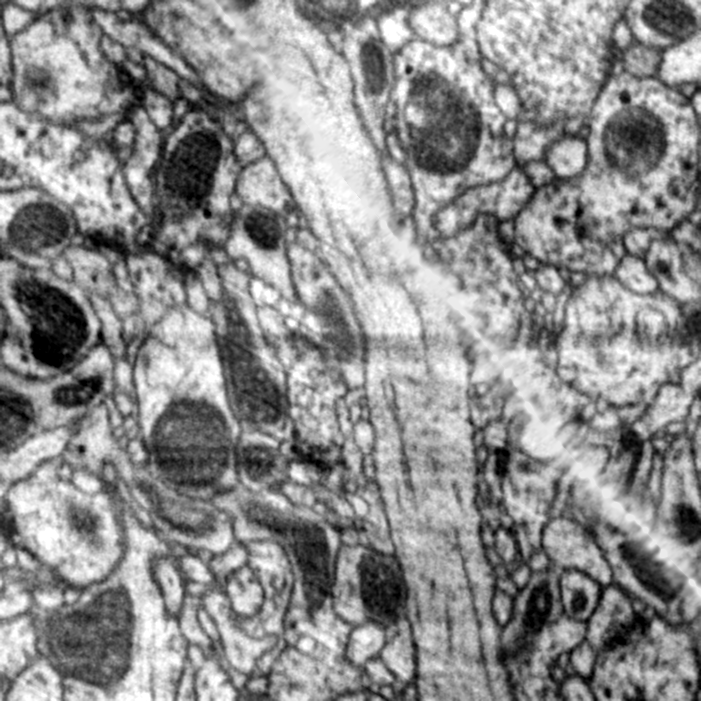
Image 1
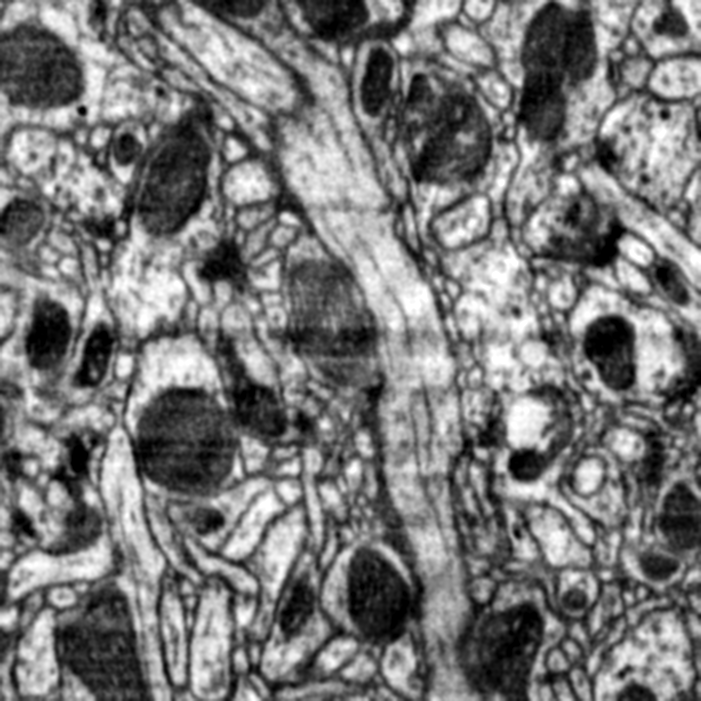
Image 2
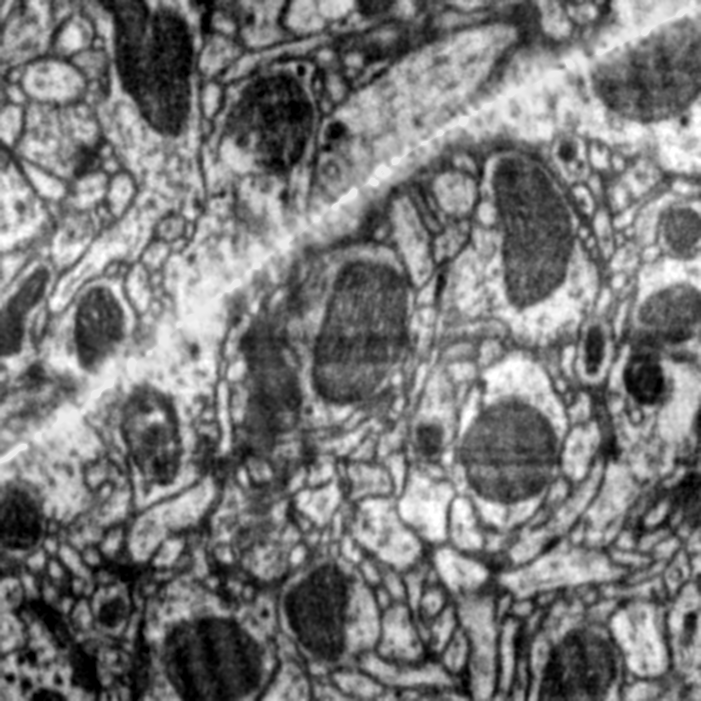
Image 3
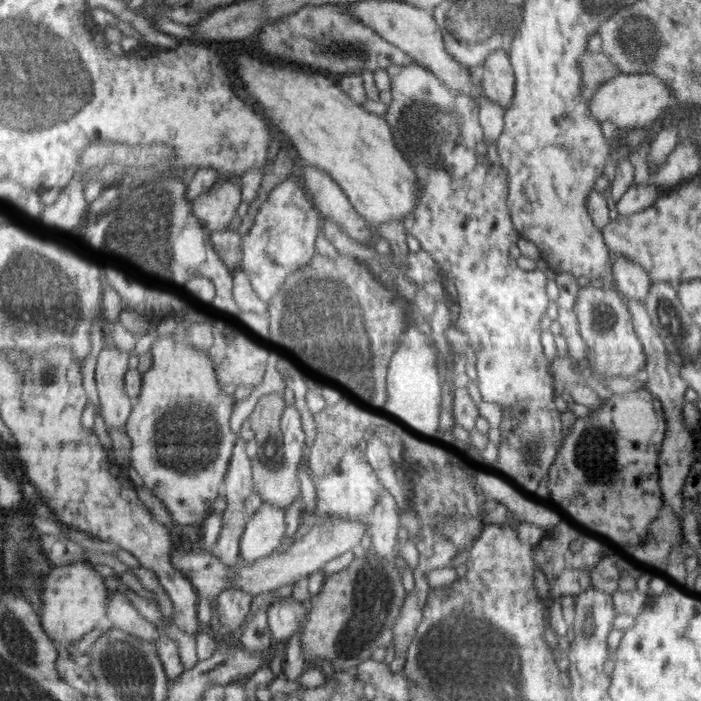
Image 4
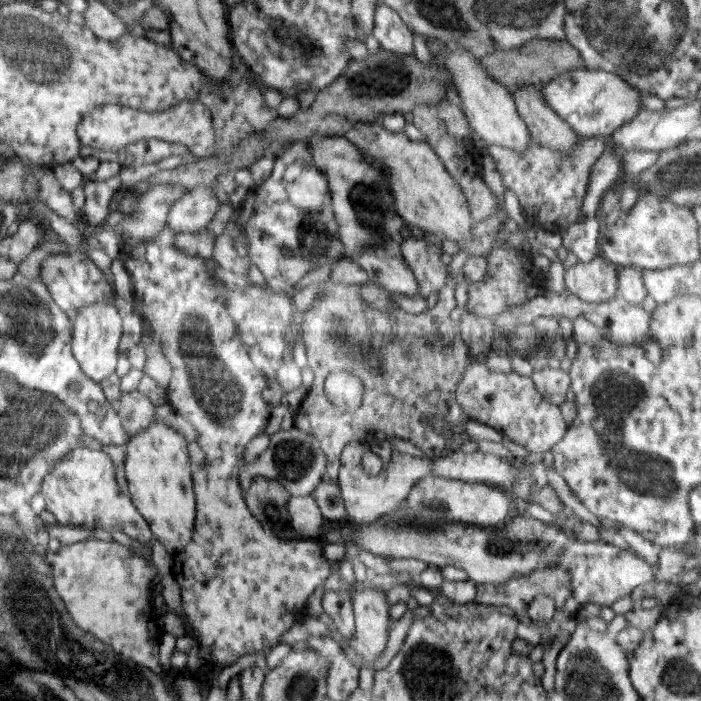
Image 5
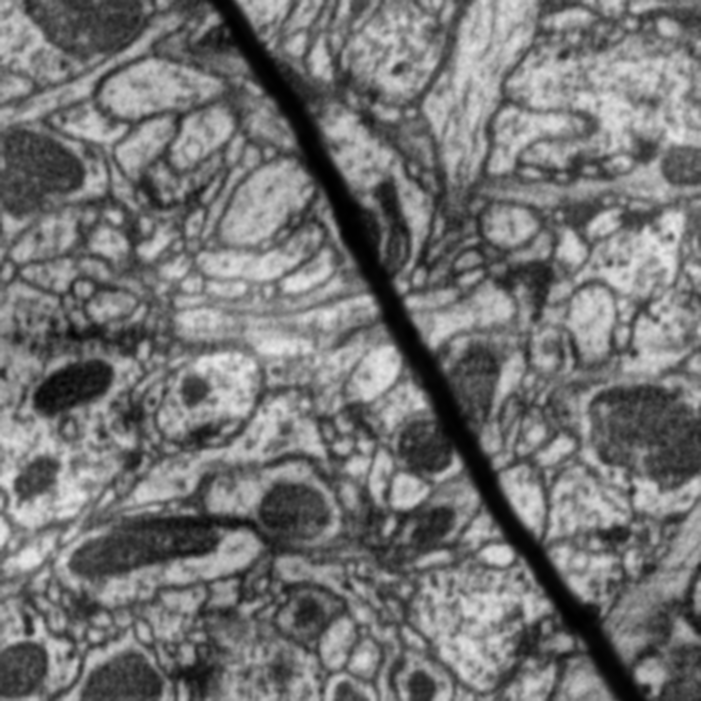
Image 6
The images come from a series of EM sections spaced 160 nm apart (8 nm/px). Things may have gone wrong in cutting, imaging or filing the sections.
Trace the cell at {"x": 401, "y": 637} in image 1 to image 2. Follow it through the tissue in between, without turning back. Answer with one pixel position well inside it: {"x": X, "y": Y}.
{"x": 399, "y": 666}

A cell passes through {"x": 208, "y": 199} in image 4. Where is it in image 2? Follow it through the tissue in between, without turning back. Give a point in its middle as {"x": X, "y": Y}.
{"x": 252, "y": 182}

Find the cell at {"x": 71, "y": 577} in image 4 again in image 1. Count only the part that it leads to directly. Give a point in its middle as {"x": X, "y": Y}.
{"x": 36, "y": 698}

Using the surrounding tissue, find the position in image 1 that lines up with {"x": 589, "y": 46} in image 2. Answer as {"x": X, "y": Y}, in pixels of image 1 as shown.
{"x": 583, "y": 39}

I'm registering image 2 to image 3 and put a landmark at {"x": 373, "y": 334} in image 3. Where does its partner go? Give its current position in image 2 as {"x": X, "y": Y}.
{"x": 319, "y": 329}

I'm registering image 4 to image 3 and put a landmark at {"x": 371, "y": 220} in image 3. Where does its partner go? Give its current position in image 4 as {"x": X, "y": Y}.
{"x": 316, "y": 223}

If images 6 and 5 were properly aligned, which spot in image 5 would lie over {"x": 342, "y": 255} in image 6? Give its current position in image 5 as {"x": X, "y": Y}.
{"x": 385, "y": 271}

